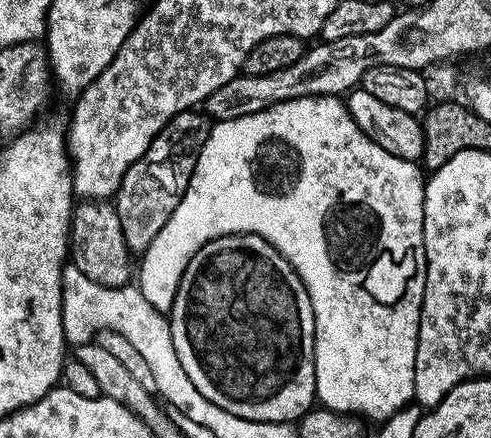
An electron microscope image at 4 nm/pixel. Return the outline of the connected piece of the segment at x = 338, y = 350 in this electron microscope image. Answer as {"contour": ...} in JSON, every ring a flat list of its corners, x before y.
{"contour":[[333,94,308,96,264,108,264,112,252,112,252,116,240,116,240,120,214,122,204,148,198,153,194,169,189,171,190,186,183,189,182,199,176,204,176,212,168,216,168,224,156,232,156,240,140,255,142,267,136,270,136,285,142,291,144,300,152,308,168,312,176,300,178,285,182,274,188,268,192,256,200,252,204,244,225,234,255,234,265,242,270,242,288,260,288,264,298,274,298,279,310,297,314,313,314,367,316,368,316,398,325,409,335,410,337,414,356,414,363,419,378,418,385,420,398,410,411,405,414,396,414,369,416,368,416,348,418,347,418,329,420,312,424,300,426,283,426,253,424,252,424,192,426,183,418,162,405,162,392,152,384,152,352,120,345,101]]}

